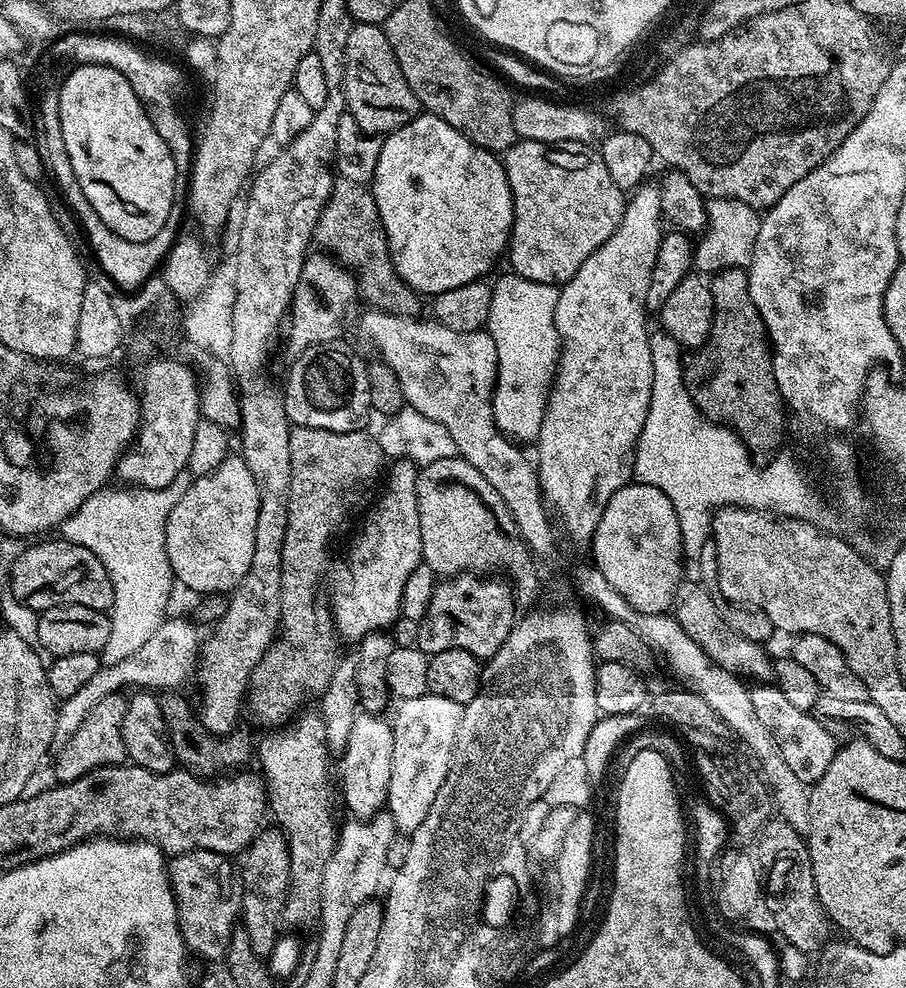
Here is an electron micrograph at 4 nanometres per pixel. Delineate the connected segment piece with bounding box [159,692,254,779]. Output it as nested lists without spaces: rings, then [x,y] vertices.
[[[168,692],[159,699],[175,761],[191,772],[192,775],[199,776],[201,779],[214,778],[219,774],[227,773],[229,770],[243,769],[247,765],[244,763],[251,756],[253,759],[254,756],[254,740],[252,744],[251,734],[242,733],[240,736],[240,752],[232,752],[236,748],[235,742],[221,738],[209,731],[203,721],[194,713],[193,708],[191,710],[187,700],[180,695],[182,694],[178,692]]]

